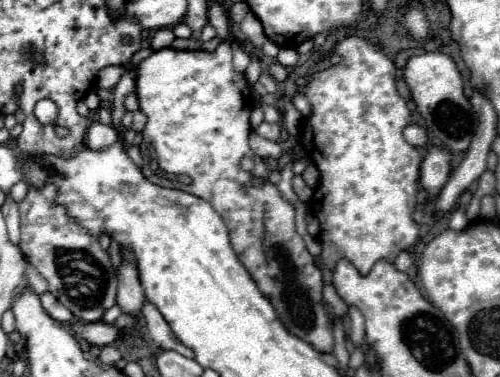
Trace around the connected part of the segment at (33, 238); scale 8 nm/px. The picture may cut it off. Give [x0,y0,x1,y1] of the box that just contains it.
[19,184,113,296]

